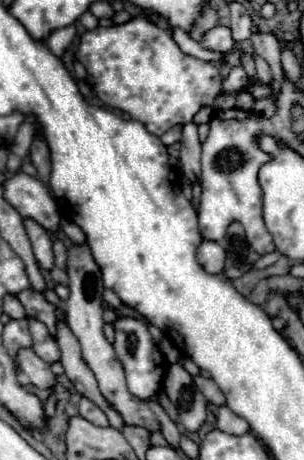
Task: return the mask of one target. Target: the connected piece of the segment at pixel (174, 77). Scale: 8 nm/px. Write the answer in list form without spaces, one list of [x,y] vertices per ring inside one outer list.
[[[145,16],[131,22],[95,28],[81,36],[77,60],[87,68],[87,82],[101,102],[127,112],[155,136],[161,136],[175,124],[187,124],[203,108],[215,102],[223,78],[213,62],[187,56],[171,38],[167,22],[155,24]]]

